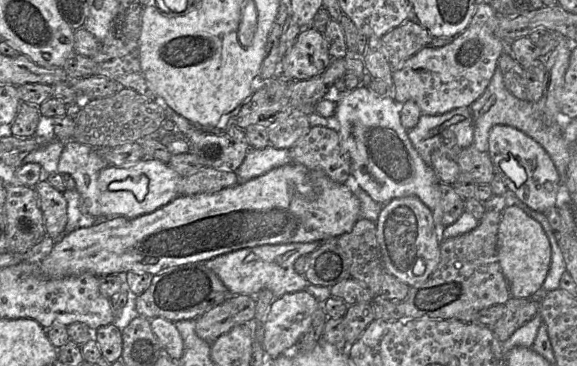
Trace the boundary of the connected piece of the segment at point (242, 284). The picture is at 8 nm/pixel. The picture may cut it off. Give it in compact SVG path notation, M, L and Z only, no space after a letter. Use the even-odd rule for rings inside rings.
M323 241L260 245L252 248L243 248L216 256L205 262L232 295L255 296L264 289L270 290L275 298L286 293L305 290L312 285L304 275L295 271L295 261L309 255L321 246Z

